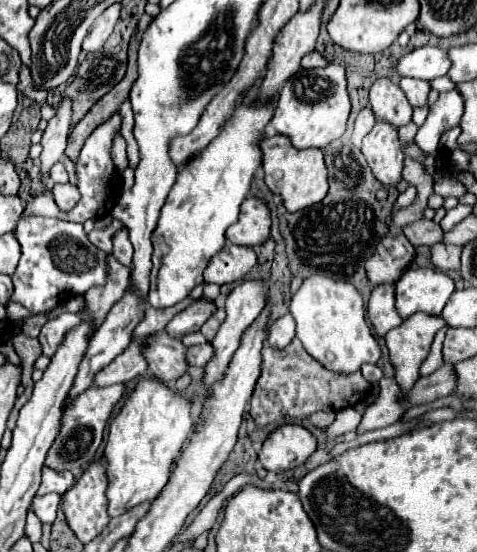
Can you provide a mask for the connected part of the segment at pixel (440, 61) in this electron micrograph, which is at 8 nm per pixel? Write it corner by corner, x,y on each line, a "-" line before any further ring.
422,46
404,54
396,62
394,74
420,78
420,80
432,80
432,78
444,76
448,68
450,68
450,60
446,56
446,50
436,46

